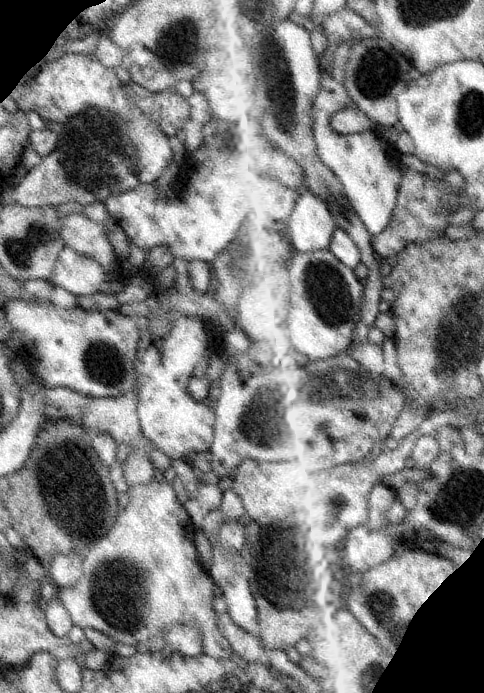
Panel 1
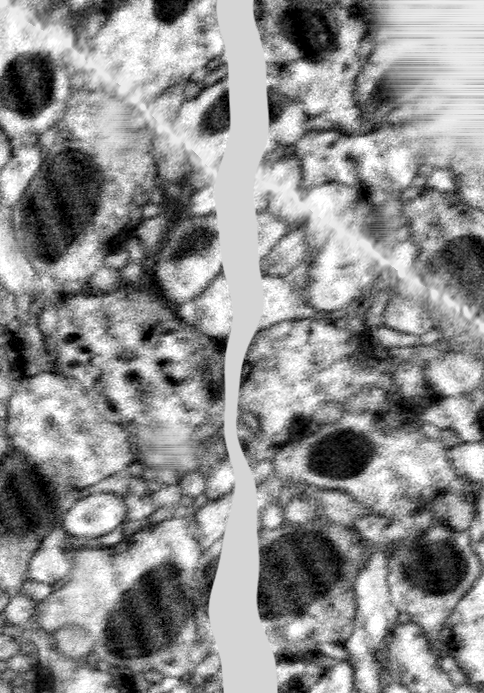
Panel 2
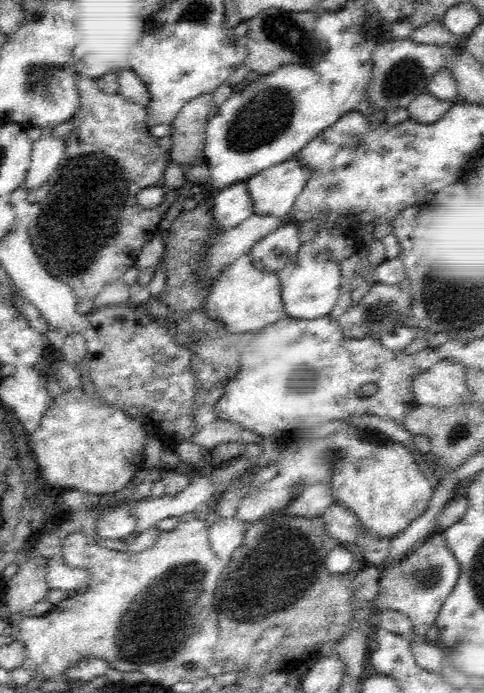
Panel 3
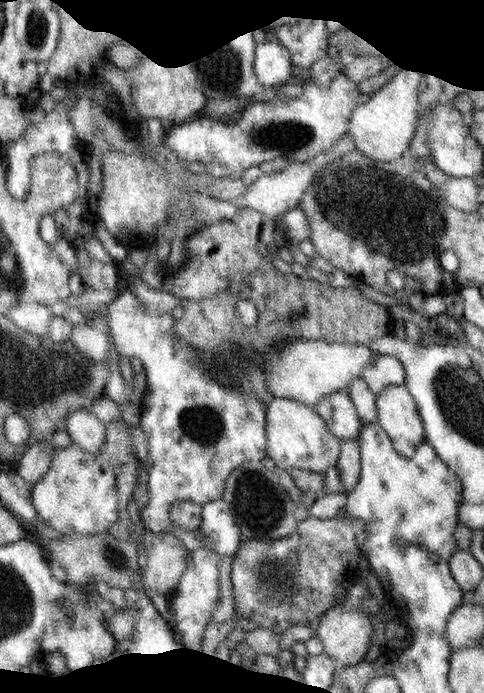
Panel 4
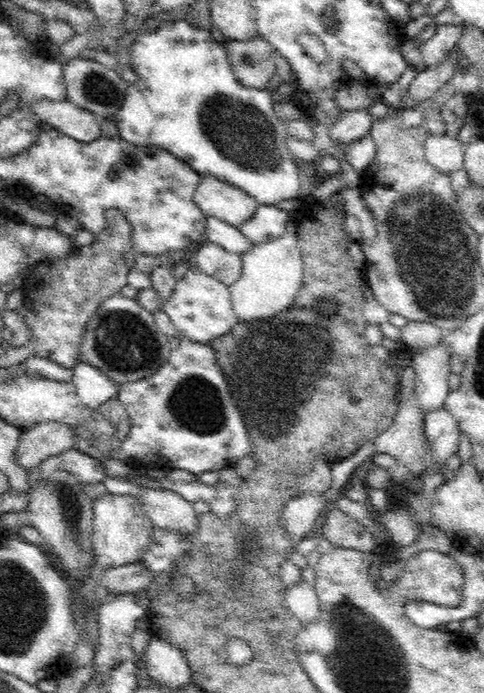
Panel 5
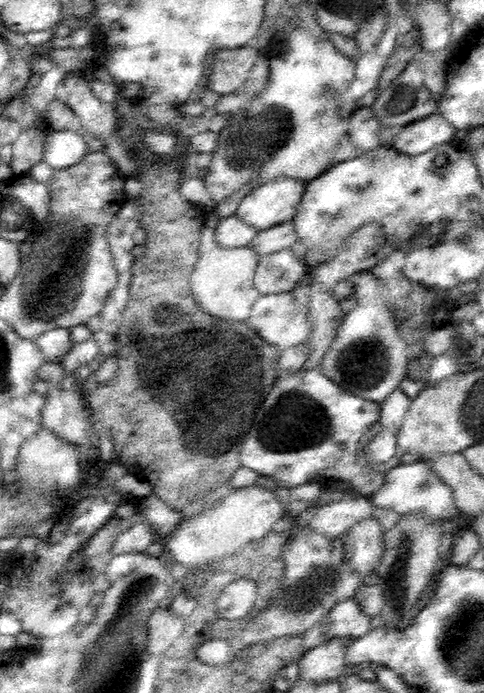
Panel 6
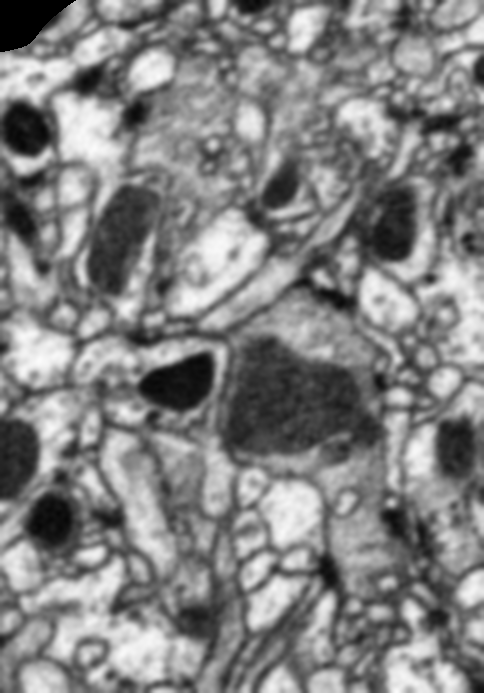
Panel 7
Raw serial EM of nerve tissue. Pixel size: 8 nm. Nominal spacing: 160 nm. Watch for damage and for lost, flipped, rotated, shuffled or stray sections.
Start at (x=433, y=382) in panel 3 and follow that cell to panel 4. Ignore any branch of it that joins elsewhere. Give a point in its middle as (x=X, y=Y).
(x=167, y=559)

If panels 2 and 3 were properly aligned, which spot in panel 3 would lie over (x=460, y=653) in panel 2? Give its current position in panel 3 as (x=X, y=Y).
(x=457, y=652)

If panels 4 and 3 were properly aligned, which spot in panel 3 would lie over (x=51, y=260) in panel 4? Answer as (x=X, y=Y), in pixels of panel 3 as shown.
(x=159, y=545)

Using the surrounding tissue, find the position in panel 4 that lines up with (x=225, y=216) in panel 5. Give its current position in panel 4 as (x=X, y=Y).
(x=391, y=417)

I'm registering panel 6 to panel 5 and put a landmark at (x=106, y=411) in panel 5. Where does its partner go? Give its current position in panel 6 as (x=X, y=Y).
(x=379, y=426)

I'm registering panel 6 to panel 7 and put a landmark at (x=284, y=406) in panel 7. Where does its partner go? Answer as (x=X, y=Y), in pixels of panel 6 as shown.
(x=203, y=377)

